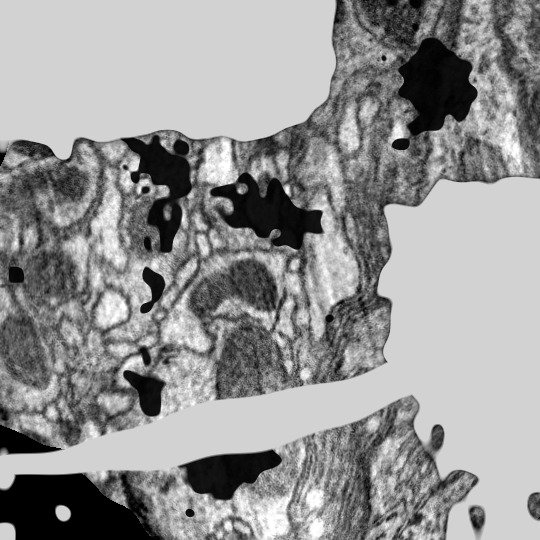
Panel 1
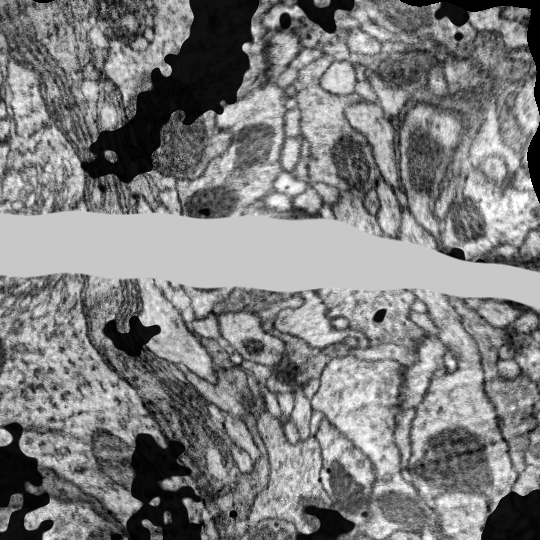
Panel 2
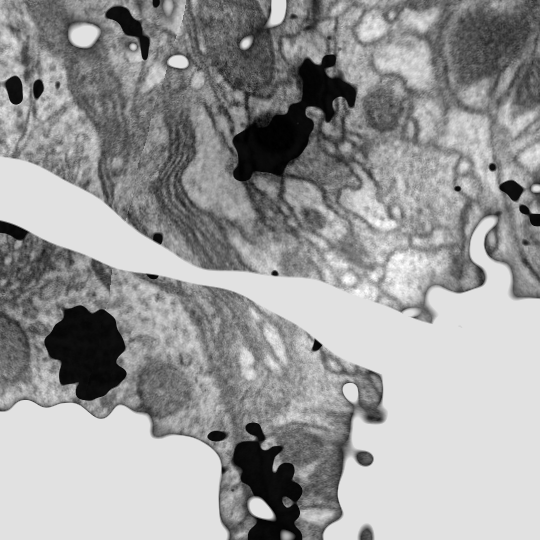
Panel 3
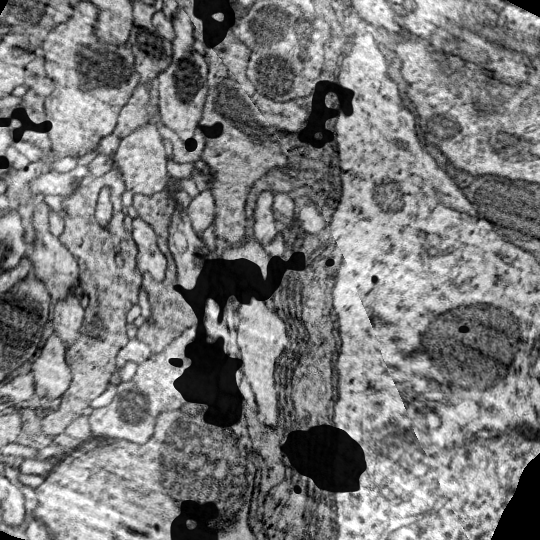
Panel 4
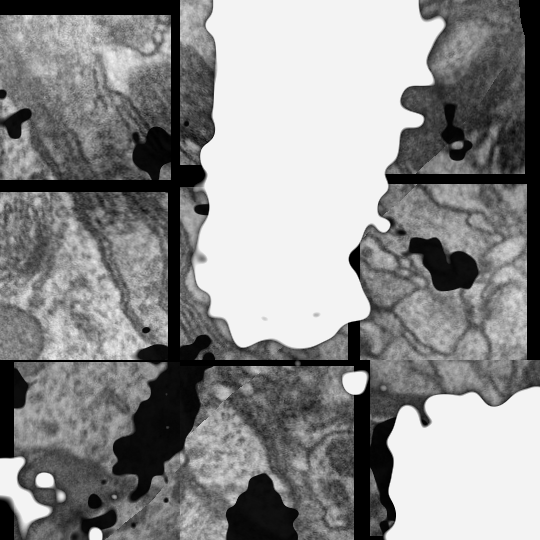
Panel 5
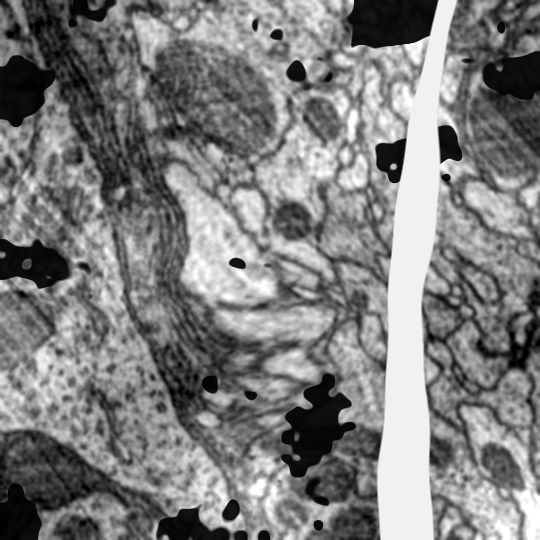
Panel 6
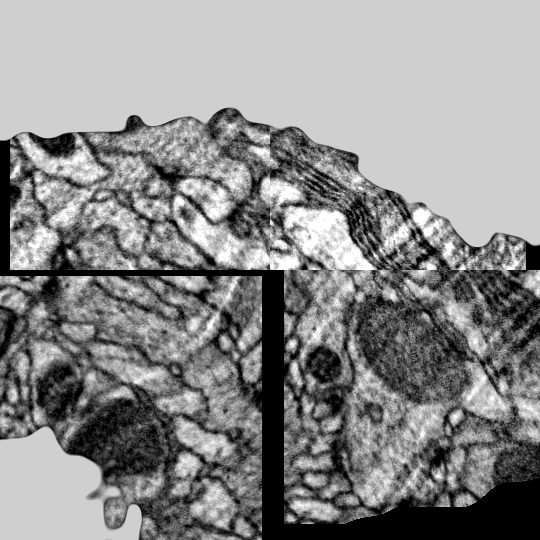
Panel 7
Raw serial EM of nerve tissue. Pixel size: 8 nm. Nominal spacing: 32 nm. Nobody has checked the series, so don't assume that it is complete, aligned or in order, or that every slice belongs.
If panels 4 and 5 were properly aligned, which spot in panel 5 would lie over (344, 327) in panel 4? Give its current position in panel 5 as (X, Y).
(131, 327)

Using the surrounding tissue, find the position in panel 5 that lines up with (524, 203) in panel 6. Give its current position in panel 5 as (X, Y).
(474, 162)

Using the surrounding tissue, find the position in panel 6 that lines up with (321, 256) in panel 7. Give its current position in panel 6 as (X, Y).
(237, 237)

